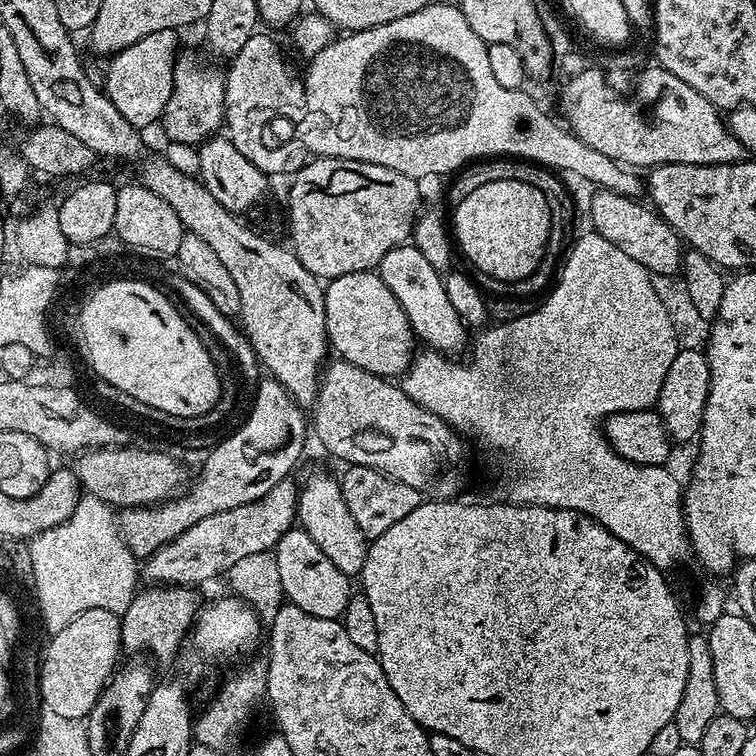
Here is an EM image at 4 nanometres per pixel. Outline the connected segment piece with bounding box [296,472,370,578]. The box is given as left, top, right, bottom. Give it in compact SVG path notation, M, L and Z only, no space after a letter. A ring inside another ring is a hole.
M316 472L304 485L302 483L299 485L296 515L299 527L304 528L306 534L310 534L310 538L314 538L314 542L318 542L322 554L326 554L326 558L330 558L330 562L334 562L334 566L338 566L338 570L342 570L342 574L346 574L349 578L359 577L360 571L366 566L366 554L370 540L369 537L362 534L362 530L358 530L358 522L354 522L354 517L351 516L350 510L346 506L346 498L342 498L340 481L335 475L332 477L327 476L324 472Z

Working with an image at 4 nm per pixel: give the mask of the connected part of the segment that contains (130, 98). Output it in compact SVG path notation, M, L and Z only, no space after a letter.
M176 28L158 30L158 34L146 34L146 38L138 38L134 46L126 46L107 61L108 81L102 84L103 91L108 100L118 106L118 114L122 114L126 122L138 129L147 129L147 124L155 120L157 123L164 115L166 102L170 102L178 59L176 47L180 44L176 34Z

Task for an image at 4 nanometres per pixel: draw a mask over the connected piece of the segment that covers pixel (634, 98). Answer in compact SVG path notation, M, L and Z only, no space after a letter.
M586 66L578 74L567 77L563 81L564 89L560 92L560 108L564 111L562 120L568 131L586 142L586 146L598 150L598 154L606 154L606 158L614 158L632 170L651 170L659 164L736 164L745 159L744 144L728 127L721 109L702 98L694 86L686 86L682 78L670 74L670 70L651 67L645 67L639 73L641 76L636 80L632 96L615 92L600 68Z

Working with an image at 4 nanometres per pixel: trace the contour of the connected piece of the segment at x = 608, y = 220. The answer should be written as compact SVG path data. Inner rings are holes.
M605 188L593 191L588 204L588 216L592 219L591 231L597 232L606 242L614 242L622 254L634 258L647 272L660 276L672 276L682 268L682 241L680 235L660 217L659 212L639 199L614 194Z

